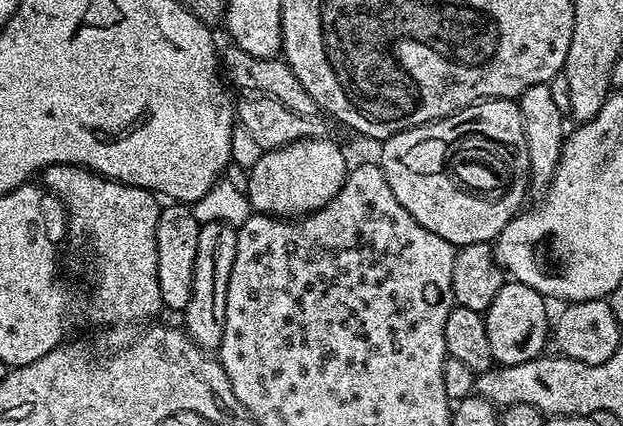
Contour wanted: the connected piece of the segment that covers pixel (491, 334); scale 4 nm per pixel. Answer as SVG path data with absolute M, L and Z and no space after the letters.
M509 279L503 287L499 287L499 295L495 295L491 307L483 315L487 327L487 339L491 343L491 355L498 366L527 363L546 352L545 341L547 345L551 337L551 313L549 317L549 309L545 305L548 305L546 298L542 297L539 291L518 281Z

